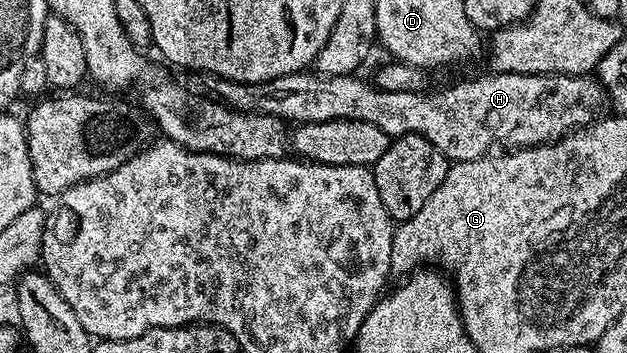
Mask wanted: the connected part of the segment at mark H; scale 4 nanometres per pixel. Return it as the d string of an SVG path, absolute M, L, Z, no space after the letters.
M305 71L282 75L273 81L262 83L238 83L211 75L203 78L209 94L215 95L224 104L243 113L261 113L267 117L278 117L288 123L322 123L324 120L361 120L381 128L392 139L413 133L430 139L438 151L449 162L469 161L485 156L497 146L509 150L529 149L532 145L546 145L560 140L561 137L584 126L592 124L605 112L606 94L599 80L592 75L575 77L569 73L498 73L488 71L485 77L476 77L473 81L460 81L449 89L440 89L437 93L421 91L382 91L359 81L359 76L325 77L323 73Z

